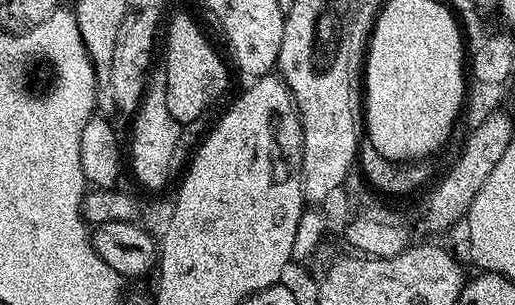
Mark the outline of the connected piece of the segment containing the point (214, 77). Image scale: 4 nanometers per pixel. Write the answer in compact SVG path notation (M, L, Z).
M174 16L170 25L165 25L164 40L166 36L166 101L168 102L168 114L176 118L180 126L201 121L202 115L221 98L226 92L226 64L218 57L216 49L210 45L208 37L202 33L202 28L190 16Z

